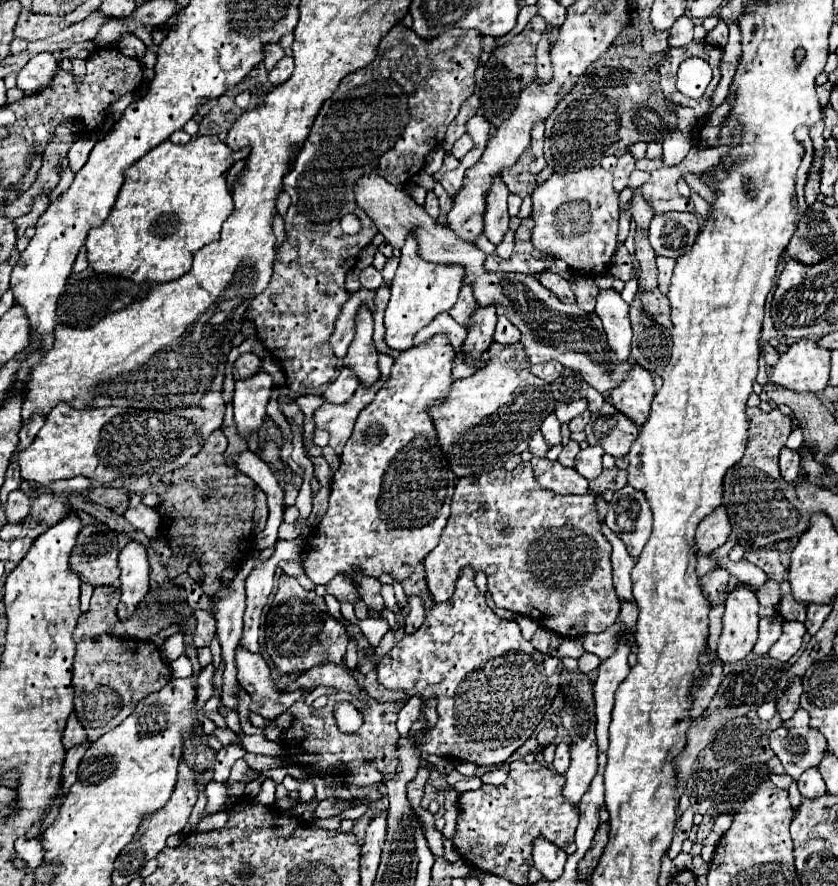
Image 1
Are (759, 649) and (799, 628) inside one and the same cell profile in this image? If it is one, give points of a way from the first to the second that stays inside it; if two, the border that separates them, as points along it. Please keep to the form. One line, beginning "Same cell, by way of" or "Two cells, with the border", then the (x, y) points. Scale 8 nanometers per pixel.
Two cells, with the border (768, 654), (769, 649), (771, 649), (771, 647), (775, 644), (775, 641), (779, 640), (779, 637), (781, 636), (783, 630), (783, 625), (786, 622)

